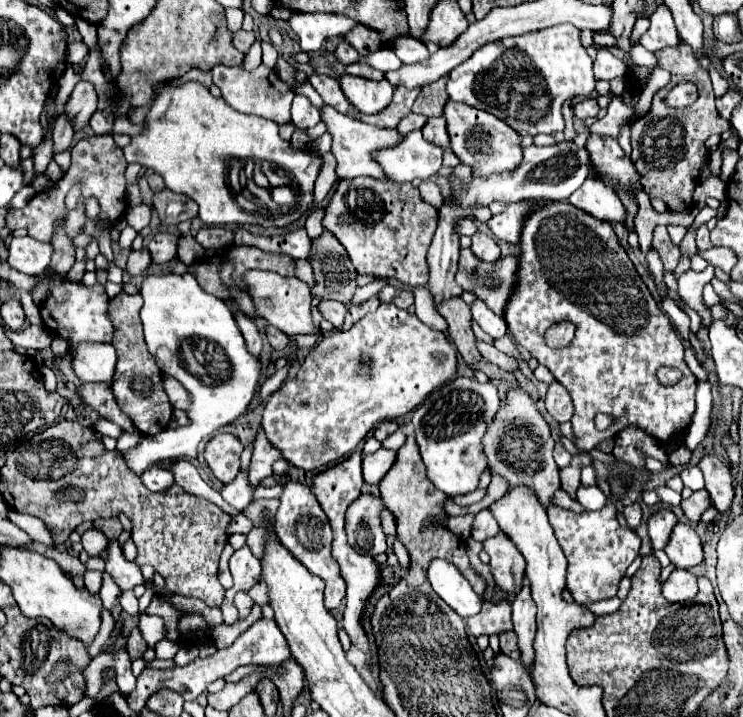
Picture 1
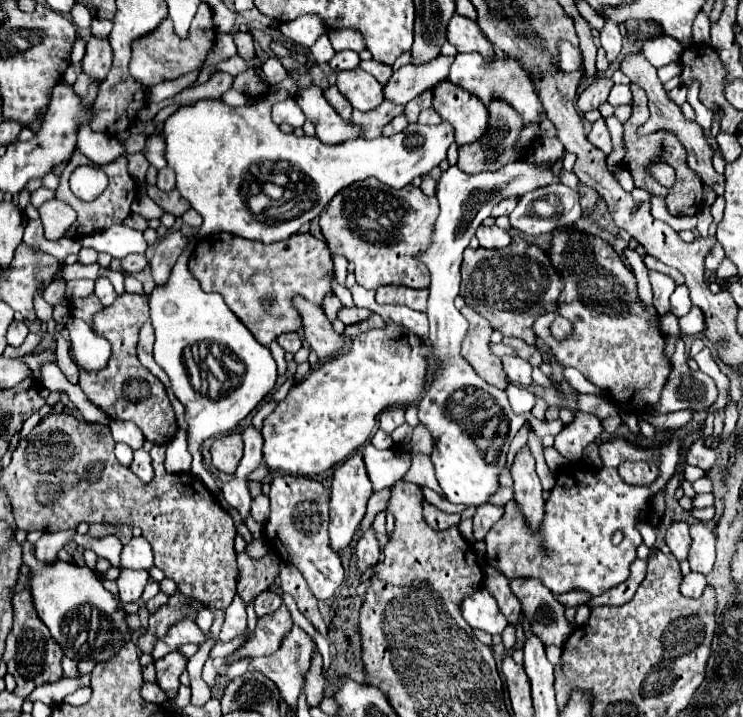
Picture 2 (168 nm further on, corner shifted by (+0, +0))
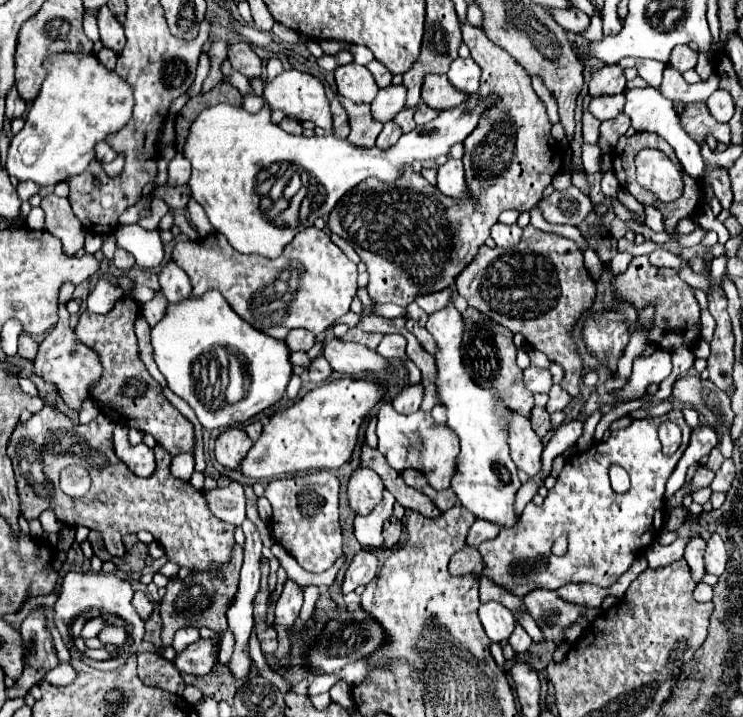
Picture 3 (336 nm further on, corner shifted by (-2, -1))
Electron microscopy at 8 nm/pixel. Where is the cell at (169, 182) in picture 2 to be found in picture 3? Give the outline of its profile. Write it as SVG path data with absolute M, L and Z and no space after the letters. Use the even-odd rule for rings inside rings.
M177 153L169 163L169 179L167 185L185 185L191 177L191 163L185 161L183 153Z

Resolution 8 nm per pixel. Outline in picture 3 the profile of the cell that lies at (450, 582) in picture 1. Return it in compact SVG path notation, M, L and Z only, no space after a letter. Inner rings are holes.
M485 603L479 607L479 619L485 627L485 633L487 637L493 641L493 643L501 643L501 641L507 641L509 635L513 633L517 621L513 617L513 613L503 607L501 603Z

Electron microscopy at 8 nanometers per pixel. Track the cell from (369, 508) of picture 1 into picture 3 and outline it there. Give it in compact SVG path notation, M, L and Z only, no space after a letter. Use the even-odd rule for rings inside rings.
M359 551L351 559L351 563L349 563L347 571L345 571L345 579L343 579L341 591L343 593L351 593L359 585L367 585L375 575L377 575L377 559L375 559L375 555L367 553L367 551Z

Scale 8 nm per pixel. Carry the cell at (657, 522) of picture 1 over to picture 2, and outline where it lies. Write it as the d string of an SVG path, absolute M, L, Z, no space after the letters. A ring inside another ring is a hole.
M685 520L671 522L671 526L665 532L665 542L677 560L685 560L689 550L689 524Z

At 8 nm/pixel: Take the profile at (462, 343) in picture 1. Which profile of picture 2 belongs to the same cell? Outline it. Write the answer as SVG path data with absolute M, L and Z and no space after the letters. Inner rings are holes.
M463 306L461 314L469 322L467 336L461 344L461 356L475 368L475 372L483 380L487 380L489 384L493 384L497 388L505 388L507 376L501 368L501 360L495 354L491 354L491 350L489 350L489 340L491 340L491 332L493 332L491 324L469 306Z

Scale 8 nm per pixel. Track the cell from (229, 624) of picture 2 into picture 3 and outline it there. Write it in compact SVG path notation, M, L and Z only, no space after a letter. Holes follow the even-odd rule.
M225 631L223 633L223 643L221 643L221 653L219 653L219 661L221 663L229 663L229 659L231 659L231 655L233 655L233 641L235 641L235 637L229 633L229 631Z

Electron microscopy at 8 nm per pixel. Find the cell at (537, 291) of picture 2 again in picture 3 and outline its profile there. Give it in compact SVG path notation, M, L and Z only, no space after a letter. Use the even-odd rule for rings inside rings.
M527 225L515 249L491 249L483 245L477 257L457 277L455 289L471 307L497 319L497 323L509 331L521 333L531 349L543 351L549 361L563 365L565 379L561 387L567 389L571 397L583 399L583 361L577 353L577 345L571 341L571 333L579 317L593 307L597 287L583 263L583 251L575 241Z

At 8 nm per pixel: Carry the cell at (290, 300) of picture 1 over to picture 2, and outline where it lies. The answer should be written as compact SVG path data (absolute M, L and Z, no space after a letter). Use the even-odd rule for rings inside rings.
M293 296L293 308L297 308L303 324L303 338L315 350L319 360L327 360L341 352L343 338L333 330L329 318L317 304L309 304L309 300L301 300L301 296Z

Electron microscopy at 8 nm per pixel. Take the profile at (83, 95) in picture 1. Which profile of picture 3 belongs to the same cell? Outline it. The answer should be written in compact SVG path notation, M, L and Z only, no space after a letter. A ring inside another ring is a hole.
M103 5L97 11L97 19L99 19L99 33L101 33L103 45L113 49L115 53L121 53L121 49L125 45L125 33L123 33L123 27L117 21L117 17L111 13L111 9L107 5Z

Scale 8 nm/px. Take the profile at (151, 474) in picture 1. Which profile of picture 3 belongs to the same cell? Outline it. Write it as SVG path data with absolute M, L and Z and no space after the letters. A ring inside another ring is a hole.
M115 427L113 431L113 449L137 477L149 477L155 471L155 455L145 443L131 445L127 439L127 427Z

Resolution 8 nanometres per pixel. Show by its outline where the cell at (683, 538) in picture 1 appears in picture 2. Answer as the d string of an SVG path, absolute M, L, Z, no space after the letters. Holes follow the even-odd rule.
M701 522L689 526L691 548L689 548L689 564L693 572L709 574L715 562L715 534Z

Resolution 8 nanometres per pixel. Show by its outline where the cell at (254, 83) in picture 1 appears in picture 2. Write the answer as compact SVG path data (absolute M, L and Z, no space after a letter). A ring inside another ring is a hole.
M287 98L287 100L281 100L281 102L273 104L271 106L271 114L273 114L273 120L277 124L287 122L287 124L299 128L305 122L305 114L301 112L301 108L297 106L297 102L293 98Z

